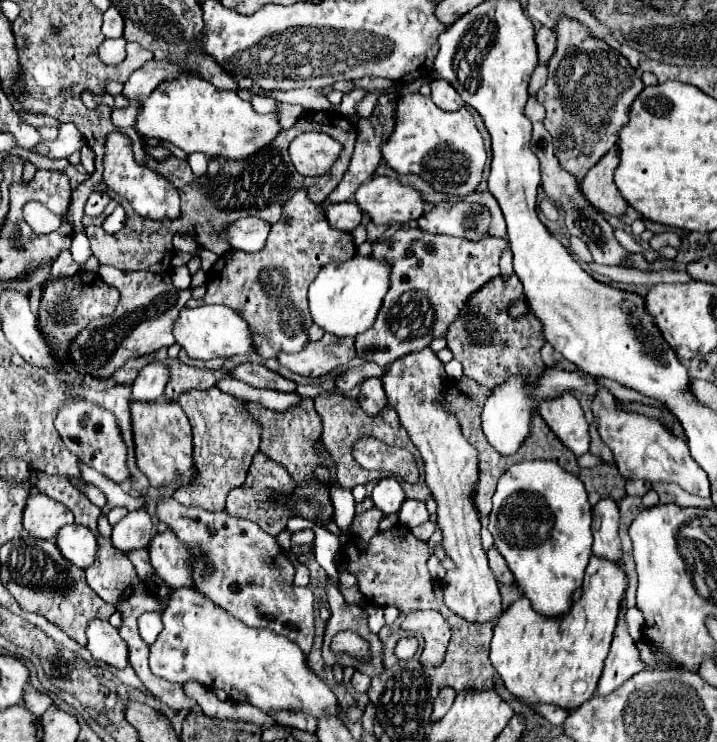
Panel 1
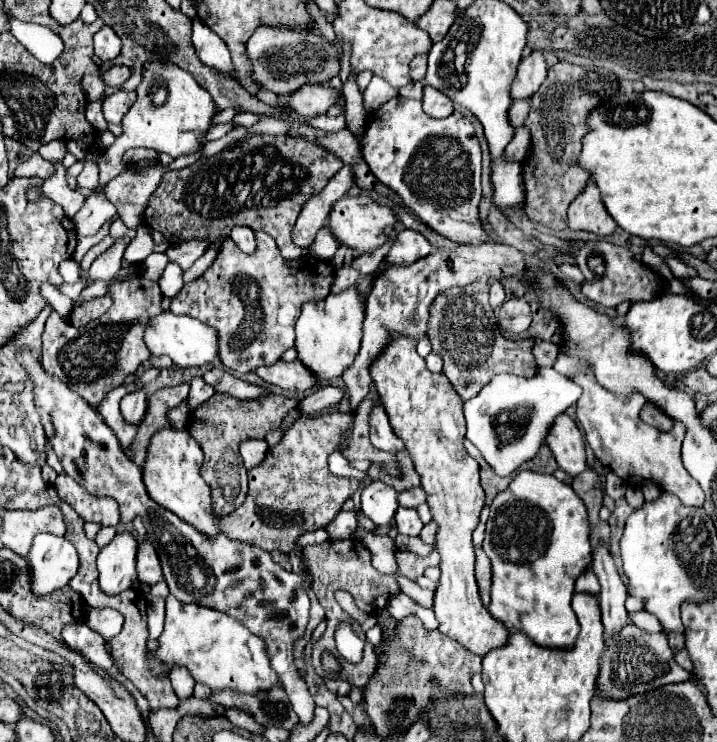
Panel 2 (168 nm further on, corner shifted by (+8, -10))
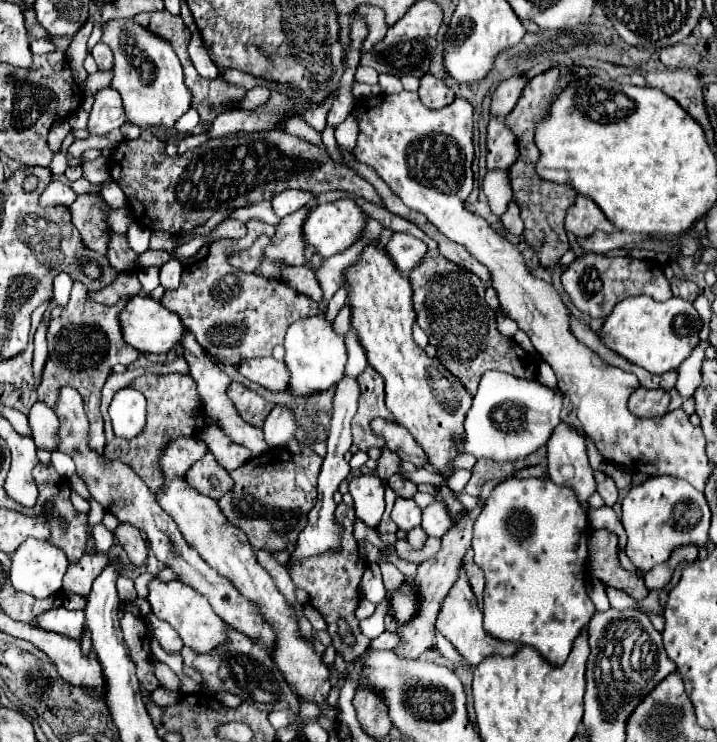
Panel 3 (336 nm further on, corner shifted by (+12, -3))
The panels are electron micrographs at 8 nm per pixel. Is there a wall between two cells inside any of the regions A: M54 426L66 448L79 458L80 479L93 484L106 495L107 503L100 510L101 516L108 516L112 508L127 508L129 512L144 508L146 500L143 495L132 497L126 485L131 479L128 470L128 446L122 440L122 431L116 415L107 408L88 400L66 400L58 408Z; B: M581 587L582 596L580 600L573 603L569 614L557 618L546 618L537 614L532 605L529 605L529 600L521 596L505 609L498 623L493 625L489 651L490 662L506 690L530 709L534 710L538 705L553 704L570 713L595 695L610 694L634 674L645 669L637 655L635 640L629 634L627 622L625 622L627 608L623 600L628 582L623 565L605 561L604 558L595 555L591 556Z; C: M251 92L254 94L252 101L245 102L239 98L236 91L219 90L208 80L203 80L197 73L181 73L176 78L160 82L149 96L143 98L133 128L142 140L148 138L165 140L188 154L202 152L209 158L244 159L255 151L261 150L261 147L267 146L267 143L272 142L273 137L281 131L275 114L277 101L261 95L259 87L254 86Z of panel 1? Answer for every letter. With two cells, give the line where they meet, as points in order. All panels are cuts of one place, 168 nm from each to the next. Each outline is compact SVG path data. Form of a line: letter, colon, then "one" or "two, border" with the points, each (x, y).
A: two, border (79, 462), (86, 463), (116, 483), (125, 484)
B: two, border (622, 599), (615, 627), (612, 631), (608, 653), (595, 688), (595, 694)
C: two, border (251, 102), (251, 107), (258, 113), (274, 113)

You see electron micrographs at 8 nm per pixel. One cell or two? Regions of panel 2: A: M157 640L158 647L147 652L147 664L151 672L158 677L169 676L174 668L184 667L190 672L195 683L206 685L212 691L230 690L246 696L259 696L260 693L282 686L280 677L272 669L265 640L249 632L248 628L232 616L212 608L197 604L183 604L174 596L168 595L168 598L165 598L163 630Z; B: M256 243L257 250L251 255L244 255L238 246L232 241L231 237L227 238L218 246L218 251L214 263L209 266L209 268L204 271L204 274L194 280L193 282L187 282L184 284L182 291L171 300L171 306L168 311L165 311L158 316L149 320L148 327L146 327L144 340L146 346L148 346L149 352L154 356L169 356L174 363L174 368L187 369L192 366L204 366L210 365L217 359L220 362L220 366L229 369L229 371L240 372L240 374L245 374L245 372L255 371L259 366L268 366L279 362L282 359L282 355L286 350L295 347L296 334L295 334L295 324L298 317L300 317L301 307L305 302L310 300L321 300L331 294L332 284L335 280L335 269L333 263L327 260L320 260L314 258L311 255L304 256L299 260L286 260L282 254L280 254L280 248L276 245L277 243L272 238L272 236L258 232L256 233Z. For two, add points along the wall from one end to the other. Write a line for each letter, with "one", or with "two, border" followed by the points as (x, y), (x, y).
A: one
B: two, border (168, 309), (173, 313), (189, 315), (203, 323), (210, 324), (218, 334), (218, 359)

